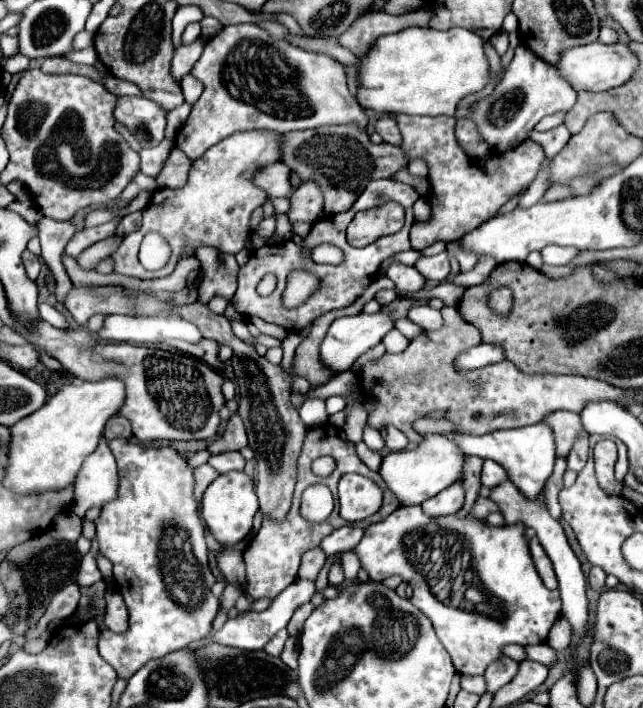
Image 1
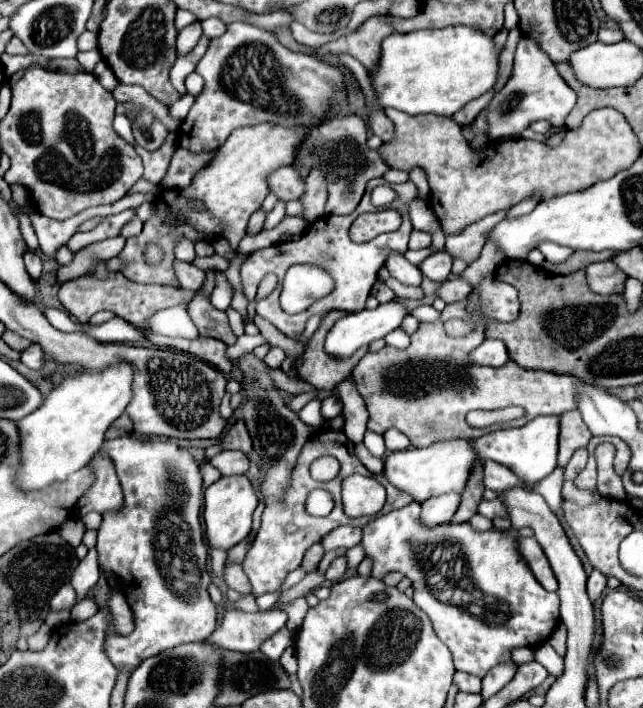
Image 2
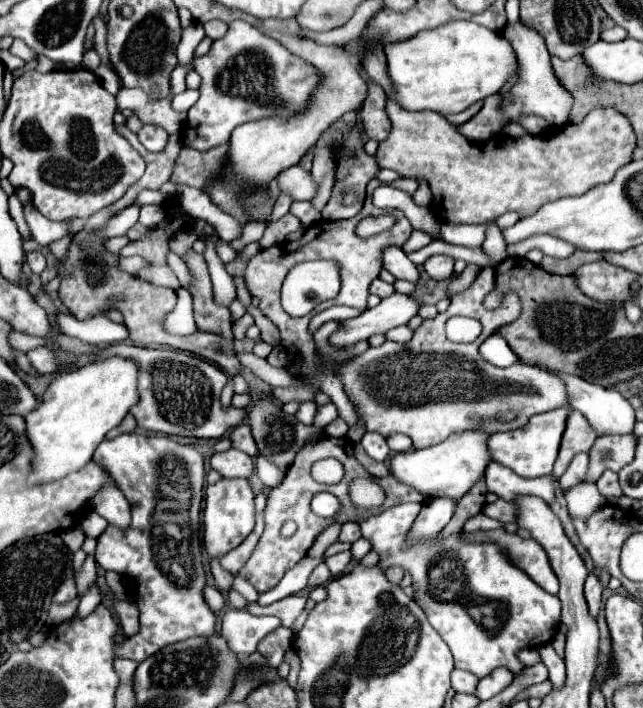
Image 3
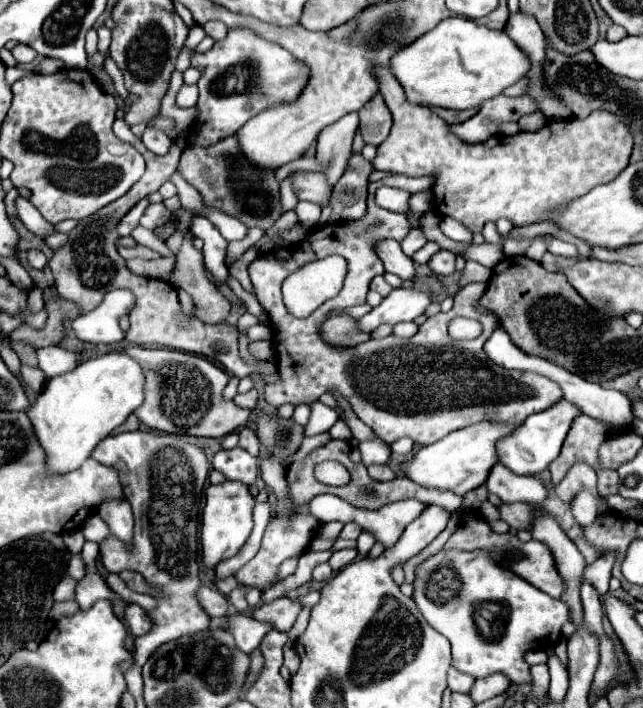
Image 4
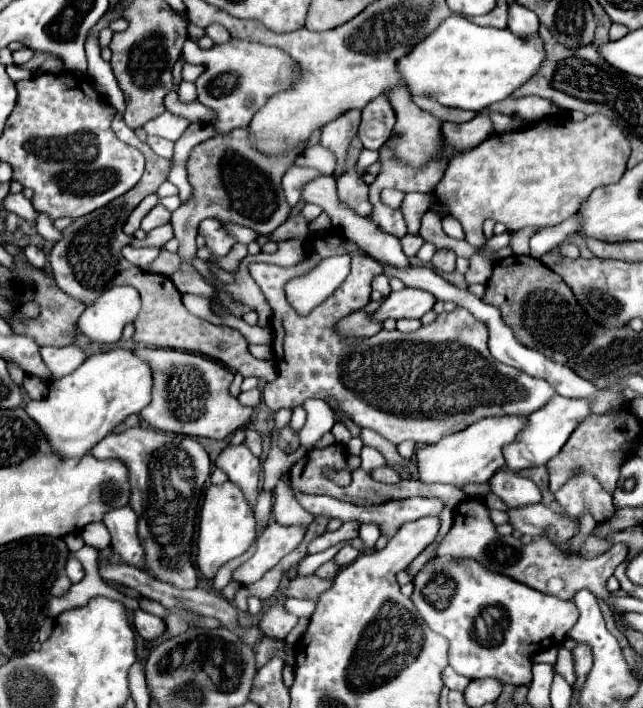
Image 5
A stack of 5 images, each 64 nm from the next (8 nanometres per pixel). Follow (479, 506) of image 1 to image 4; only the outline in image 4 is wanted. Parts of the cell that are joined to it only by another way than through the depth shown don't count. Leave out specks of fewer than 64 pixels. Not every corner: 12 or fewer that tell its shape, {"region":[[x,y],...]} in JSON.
{"region":[[500,504],[500,520],[528,530],[532,504]]}

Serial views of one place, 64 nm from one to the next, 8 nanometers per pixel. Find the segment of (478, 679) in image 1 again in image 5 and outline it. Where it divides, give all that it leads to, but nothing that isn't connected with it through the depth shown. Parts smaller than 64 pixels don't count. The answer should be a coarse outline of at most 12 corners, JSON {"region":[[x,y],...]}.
{"region":[[450,666],[442,678],[450,690],[460,690],[470,682],[466,676],[456,674]]}

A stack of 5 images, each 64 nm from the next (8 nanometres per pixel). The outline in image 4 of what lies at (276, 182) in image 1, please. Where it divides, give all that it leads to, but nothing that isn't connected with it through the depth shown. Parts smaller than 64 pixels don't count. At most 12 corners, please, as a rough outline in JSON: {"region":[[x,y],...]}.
{"region":[[292,172],[298,200],[328,204],[330,186],[320,172]]}

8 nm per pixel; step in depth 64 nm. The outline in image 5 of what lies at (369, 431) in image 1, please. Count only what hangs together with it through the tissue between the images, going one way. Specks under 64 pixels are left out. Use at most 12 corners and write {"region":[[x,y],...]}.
{"region":[[364,446],[360,452],[362,468],[372,472],[374,468],[386,464],[382,452]]}

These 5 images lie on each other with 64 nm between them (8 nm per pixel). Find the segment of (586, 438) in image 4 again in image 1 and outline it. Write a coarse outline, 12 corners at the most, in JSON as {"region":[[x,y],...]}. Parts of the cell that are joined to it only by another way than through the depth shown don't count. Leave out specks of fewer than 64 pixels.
{"region":[[558,410],[542,422],[554,432],[558,456],[568,456],[582,430],[576,412]]}

